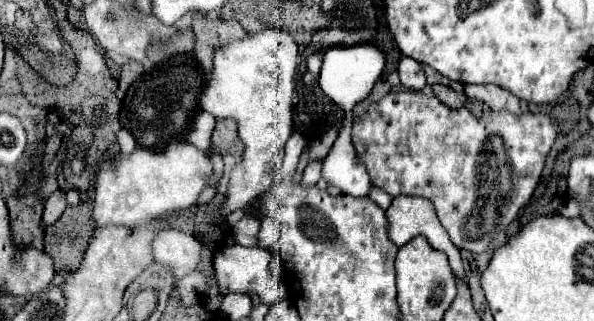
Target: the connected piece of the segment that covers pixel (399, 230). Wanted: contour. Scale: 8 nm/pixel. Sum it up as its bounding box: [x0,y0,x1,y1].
[388,196,468,284]

